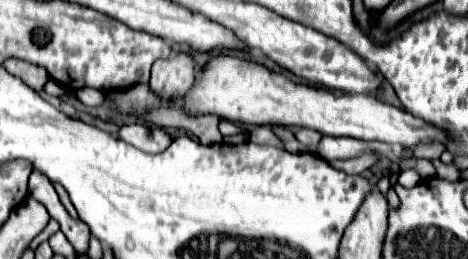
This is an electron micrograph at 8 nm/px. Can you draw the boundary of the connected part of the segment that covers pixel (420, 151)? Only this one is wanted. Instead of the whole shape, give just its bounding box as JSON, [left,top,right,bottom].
[414,143,444,161]

